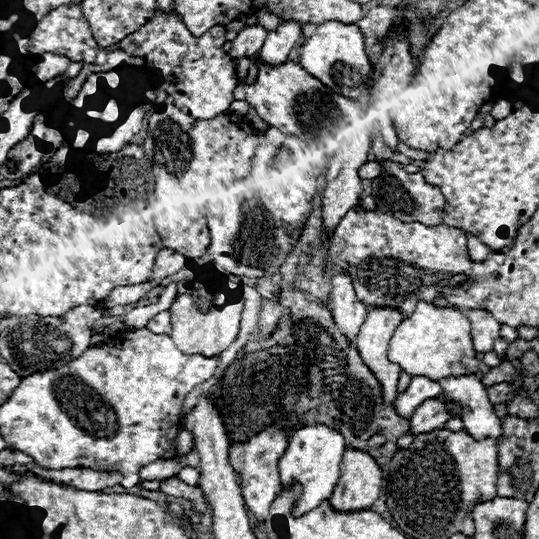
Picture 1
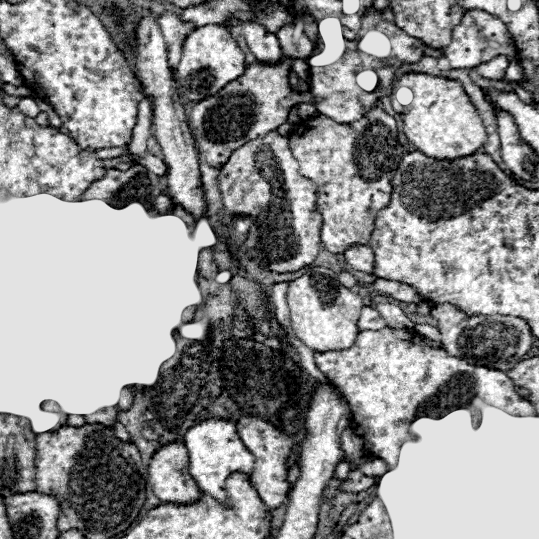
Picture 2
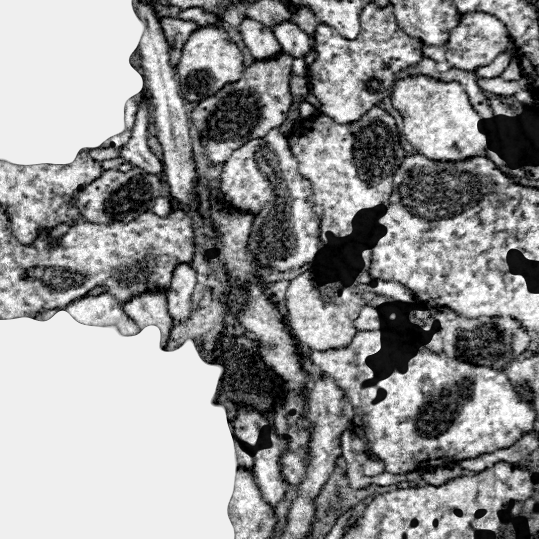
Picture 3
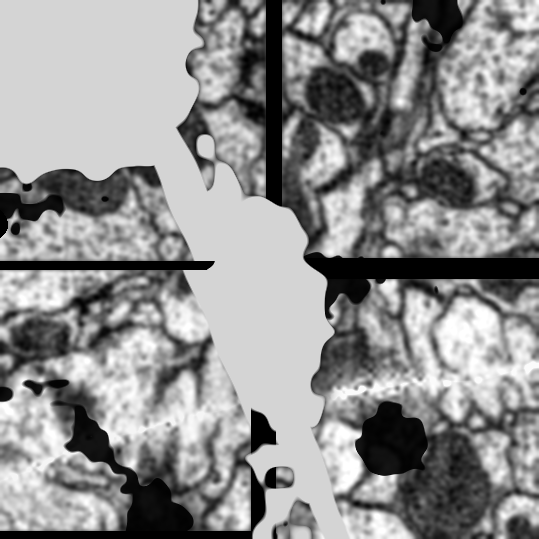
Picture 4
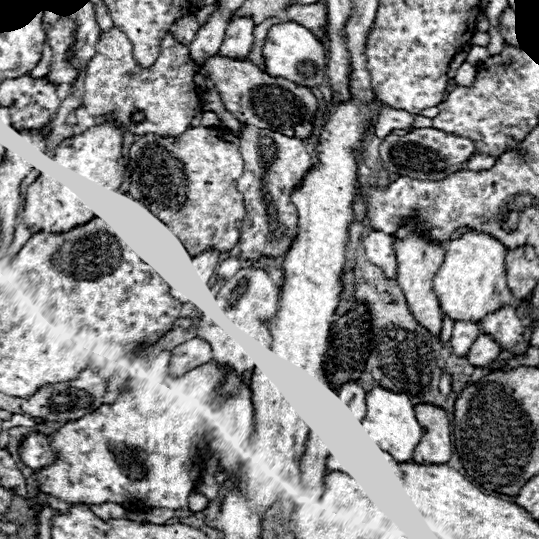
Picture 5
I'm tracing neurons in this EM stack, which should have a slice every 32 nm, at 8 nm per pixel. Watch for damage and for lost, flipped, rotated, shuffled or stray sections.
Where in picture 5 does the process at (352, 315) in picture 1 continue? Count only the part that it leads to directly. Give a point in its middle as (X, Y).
(379, 248)

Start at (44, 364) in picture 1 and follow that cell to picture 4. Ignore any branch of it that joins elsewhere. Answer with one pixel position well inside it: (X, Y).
(30, 335)

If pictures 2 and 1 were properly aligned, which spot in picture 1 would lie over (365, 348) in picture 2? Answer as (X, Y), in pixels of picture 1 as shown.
(166, 352)

